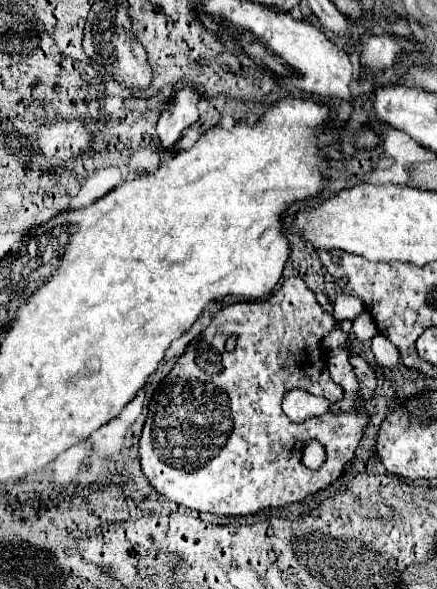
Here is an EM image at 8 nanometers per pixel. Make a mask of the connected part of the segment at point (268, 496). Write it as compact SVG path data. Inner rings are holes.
M288 278L268 300L224 306L212 318L210 326L188 344L184 356L154 390L150 414L140 436L142 472L150 484L176 504L216 516L256 514L262 508L280 508L328 488L344 472L346 462L354 458L354 450L370 422L364 402L372 398L376 388L374 370L359 355L351 357L350 363L358 378L358 400L352 412L326 412L318 418L292 422L284 416L280 402L286 390L298 386L314 396L330 400L330 404L338 404L344 398L344 390L330 378L324 356L326 350L322 350L320 344L322 338L338 326L350 330L352 322L336 322L332 314L322 310L316 294L302 278ZM230 336L236 336L234 350L226 350L226 340ZM308 440L318 440L326 450L326 460L318 470L310 470L302 464L302 452Z

